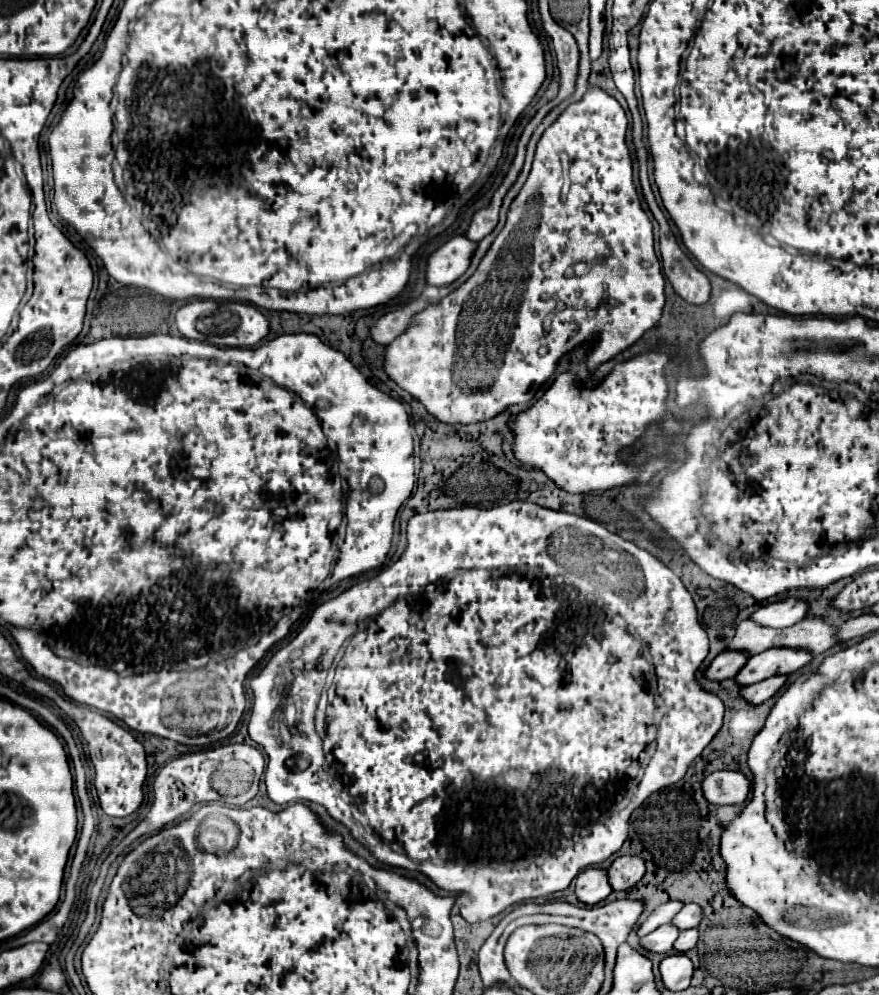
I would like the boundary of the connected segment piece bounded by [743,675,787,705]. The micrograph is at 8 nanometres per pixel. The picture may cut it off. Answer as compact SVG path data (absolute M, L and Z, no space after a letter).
M773 675L769 679L763 679L759 683L753 683L753 685L747 685L743 687L743 697L753 703L753 705L759 705L763 701L767 701L769 697L773 697L787 681L787 675Z

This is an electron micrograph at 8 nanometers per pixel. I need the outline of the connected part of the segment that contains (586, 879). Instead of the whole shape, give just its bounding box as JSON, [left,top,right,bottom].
[577,869,611,905]

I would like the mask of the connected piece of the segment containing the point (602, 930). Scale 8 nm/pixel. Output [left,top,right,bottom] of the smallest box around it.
[555,897,645,977]

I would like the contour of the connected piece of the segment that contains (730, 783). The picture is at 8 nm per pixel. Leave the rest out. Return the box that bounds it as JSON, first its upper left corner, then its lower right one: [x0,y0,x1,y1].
[703,771,751,805]

